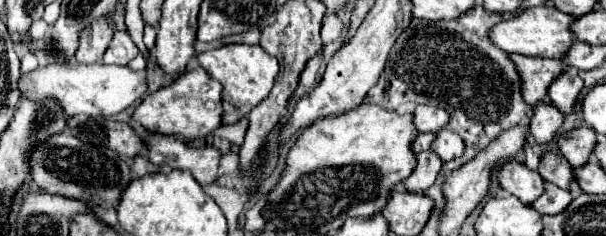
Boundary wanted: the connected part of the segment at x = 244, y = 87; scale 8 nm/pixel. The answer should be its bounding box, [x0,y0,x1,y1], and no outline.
[196,45,278,123]

